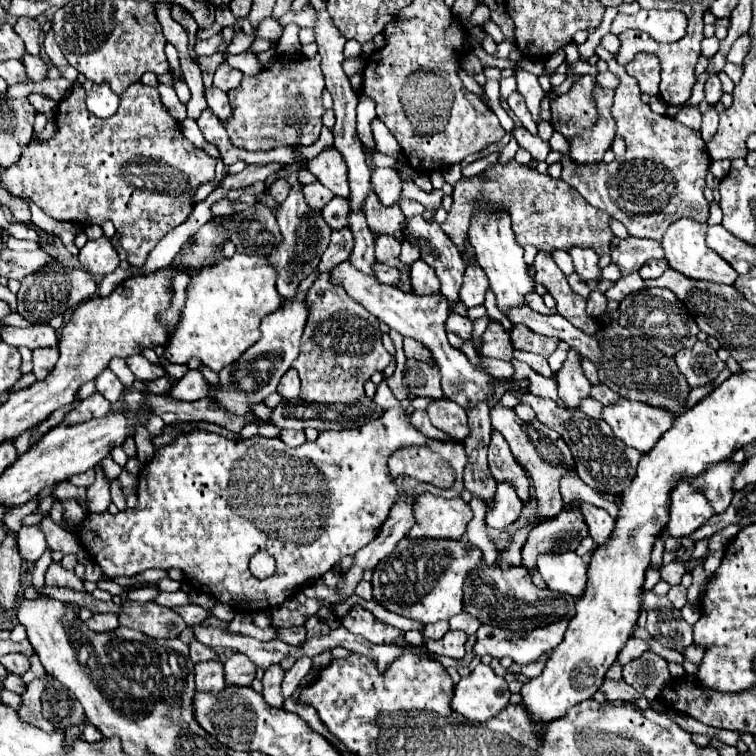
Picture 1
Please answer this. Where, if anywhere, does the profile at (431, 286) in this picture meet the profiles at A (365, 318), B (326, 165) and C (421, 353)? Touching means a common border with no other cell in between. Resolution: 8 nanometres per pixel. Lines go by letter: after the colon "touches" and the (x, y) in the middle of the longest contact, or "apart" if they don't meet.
A: apart
B: apart
C: apart

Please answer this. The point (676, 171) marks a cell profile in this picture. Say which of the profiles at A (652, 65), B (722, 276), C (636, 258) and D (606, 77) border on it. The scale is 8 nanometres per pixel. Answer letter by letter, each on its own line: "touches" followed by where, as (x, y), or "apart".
A: touches (633, 77)
B: touches (680, 219)
C: touches (644, 238)
D: touches (618, 79)

